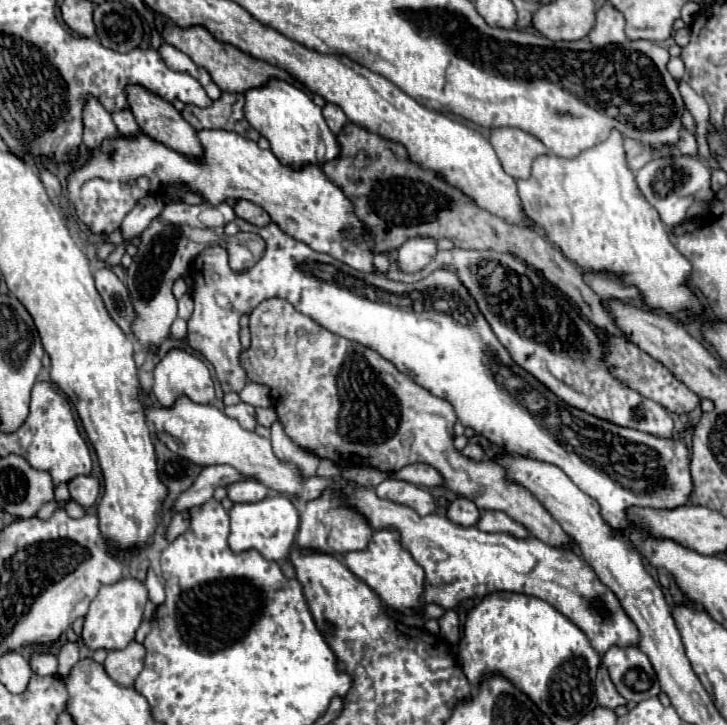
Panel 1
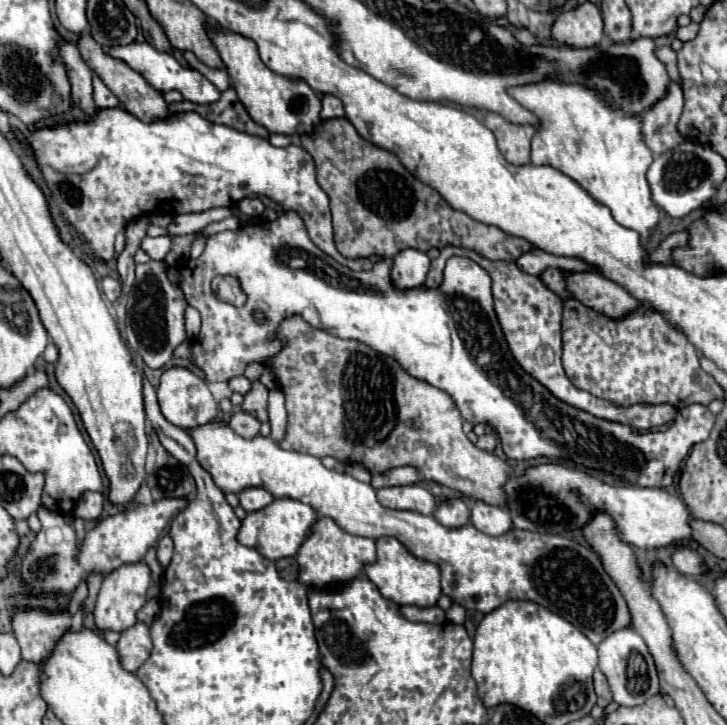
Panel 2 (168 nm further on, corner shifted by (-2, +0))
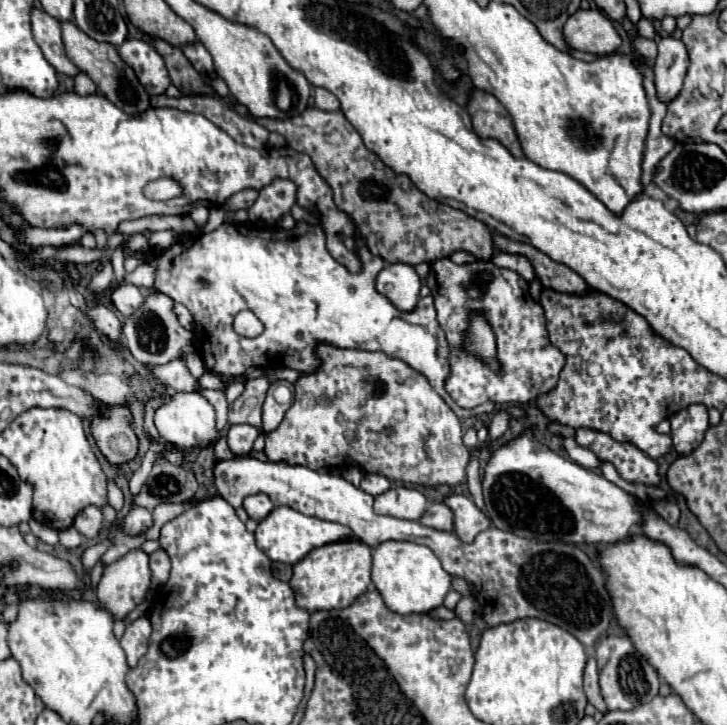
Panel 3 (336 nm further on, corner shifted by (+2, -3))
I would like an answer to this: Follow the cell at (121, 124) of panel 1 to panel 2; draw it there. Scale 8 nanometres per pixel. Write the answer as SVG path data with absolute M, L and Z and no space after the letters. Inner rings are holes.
M95 75L93 77L93 99L99 109L117 109L121 107L119 99L105 87L105 83Z

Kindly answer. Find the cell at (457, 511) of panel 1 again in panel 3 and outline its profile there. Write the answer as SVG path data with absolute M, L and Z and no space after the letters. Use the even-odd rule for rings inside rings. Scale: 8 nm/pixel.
M433 502L419 520L423 526L431 526L435 530L451 532L453 530L453 512L443 502Z

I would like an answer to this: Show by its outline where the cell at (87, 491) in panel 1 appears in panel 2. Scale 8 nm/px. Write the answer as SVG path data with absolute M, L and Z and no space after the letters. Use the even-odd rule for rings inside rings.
M85 491L73 509L73 515L83 519L97 519L103 509L103 495L99 491Z

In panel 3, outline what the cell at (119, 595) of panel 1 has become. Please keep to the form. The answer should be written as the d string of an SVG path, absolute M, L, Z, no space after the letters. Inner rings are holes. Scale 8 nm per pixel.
M129 550L105 568L97 586L97 600L113 614L113 618L123 620L137 604L143 602L149 584L149 554L143 550Z

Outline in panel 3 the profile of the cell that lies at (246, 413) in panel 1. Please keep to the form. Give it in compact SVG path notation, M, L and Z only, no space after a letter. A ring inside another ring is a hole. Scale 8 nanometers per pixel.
M237 424L237 426L229 428L229 432L227 432L227 444L229 444L229 448L231 448L231 452L235 456L249 454L251 448L253 448L253 442L257 440L259 434L261 434L261 430L255 428L255 426Z

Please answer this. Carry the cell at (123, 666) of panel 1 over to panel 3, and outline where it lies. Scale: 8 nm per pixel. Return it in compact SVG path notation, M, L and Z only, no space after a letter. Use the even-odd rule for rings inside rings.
M147 616L137 618L135 622L127 624L125 634L123 634L123 638L121 638L121 648L125 650L127 662L129 662L131 668L133 668L133 666L139 662L139 658L147 652L149 636L151 636L151 622L149 622Z

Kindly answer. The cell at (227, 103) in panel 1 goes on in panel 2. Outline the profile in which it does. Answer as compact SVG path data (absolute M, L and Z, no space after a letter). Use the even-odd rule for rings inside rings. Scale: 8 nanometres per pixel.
M233 87L223 91L221 99L211 103L211 105L195 105L191 101L181 101L181 103L171 103L169 109L171 109L171 113L195 111L195 113L199 113L201 117L205 117L211 123L227 125L227 127L233 127L237 131L243 131L243 133L249 133L249 135L257 135L257 137L263 137L263 139L269 137L269 131L265 127L257 125L249 117L249 113L245 111L245 107L239 101L237 91Z

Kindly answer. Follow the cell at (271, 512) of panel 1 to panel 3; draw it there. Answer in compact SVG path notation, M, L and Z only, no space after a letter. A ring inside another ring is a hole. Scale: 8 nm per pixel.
M279 506L275 508L263 522L259 522L257 530L255 530L255 540L257 546L275 562L285 562L285 564L297 564L301 558L305 558L305 554L309 554L313 548L325 546L325 544L333 544L333 542L343 542L353 538L353 532L343 526L343 524L335 524L329 520L319 520L313 516L305 516L289 506Z

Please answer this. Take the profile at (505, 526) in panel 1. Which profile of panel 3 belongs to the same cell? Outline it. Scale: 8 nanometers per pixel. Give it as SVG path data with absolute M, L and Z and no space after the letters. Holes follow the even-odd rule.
M453 494L447 496L443 504L449 506L453 512L453 526L455 526L453 532L461 542L473 542L479 532L489 528L489 520L483 516L483 512L475 506L471 498Z

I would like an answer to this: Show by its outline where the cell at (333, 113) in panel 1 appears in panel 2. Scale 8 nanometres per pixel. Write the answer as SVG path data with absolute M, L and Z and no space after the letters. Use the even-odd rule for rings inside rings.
M325 95L325 97L323 97L321 119L323 119L323 121L327 121L327 119L339 119L339 117L343 117L343 115L345 115L345 113L343 113L341 101L339 101L337 97L333 97L333 95Z

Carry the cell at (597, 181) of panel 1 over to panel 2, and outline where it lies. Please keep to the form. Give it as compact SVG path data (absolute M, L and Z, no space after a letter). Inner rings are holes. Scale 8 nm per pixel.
M543 81L515 87L509 93L541 119L537 135L531 141L531 163L551 165L563 171L563 175L579 183L597 203L603 203L619 225L637 231L641 243L649 243L661 213L651 201L645 179L653 153L641 139L641 119L609 109L595 91L581 85Z

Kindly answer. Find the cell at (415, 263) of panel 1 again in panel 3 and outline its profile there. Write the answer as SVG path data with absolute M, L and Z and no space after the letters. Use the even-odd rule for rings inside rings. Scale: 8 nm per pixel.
M391 264L383 268L375 284L375 290L379 290L397 310L415 310L419 288L419 276L409 264Z

